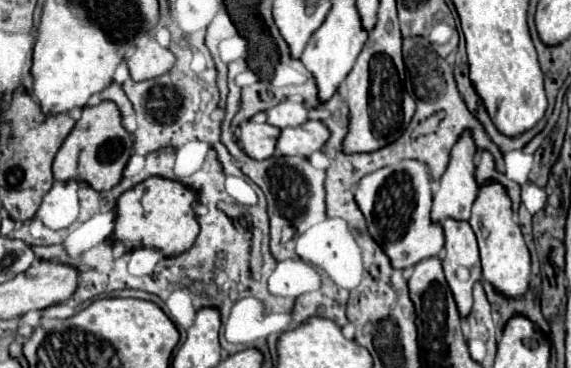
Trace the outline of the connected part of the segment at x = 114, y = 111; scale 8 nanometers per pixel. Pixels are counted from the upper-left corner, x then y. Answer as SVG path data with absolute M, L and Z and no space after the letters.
M101 101L97 107L85 107L81 119L75 123L73 131L61 145L53 161L53 177L57 181L83 181L89 183L95 191L113 189L127 165L127 159L133 151L133 141L121 125L121 113L111 101Z

